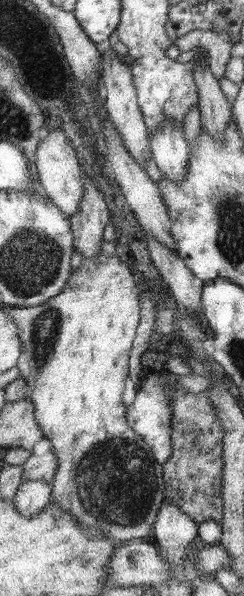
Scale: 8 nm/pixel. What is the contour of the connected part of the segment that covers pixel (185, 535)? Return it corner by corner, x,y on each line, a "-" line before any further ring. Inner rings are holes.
167,499
162,500
152,541
170,567
180,567
186,559
186,546
196,538
198,525

